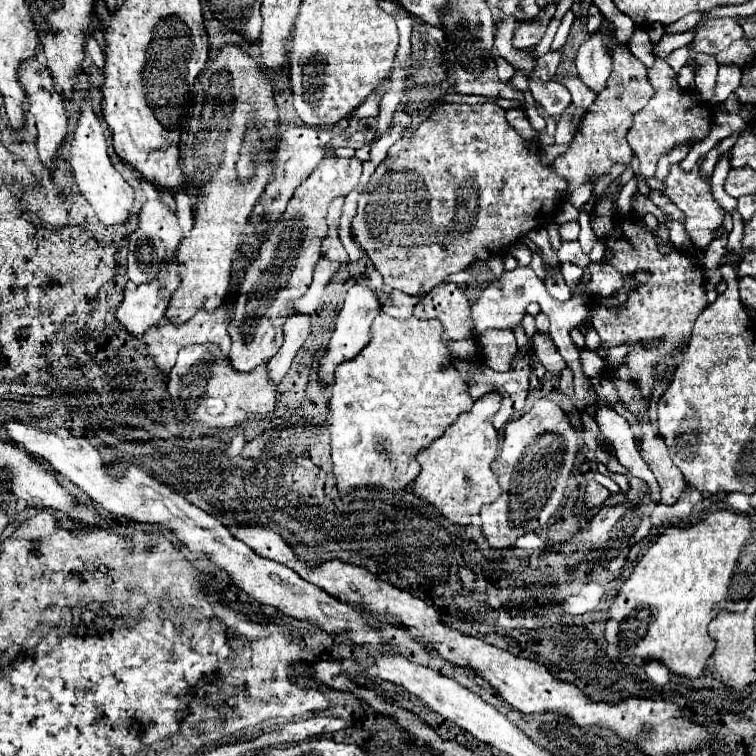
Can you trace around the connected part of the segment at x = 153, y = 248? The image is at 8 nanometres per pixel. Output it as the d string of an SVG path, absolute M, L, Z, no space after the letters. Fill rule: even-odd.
M160 189L156 199L148 199L142 205L142 211L138 213L136 231L128 239L128 269L126 269L128 279L134 283L144 283L154 279L164 257L176 251L180 237L182 229L178 225L178 213L174 209L174 197L166 189L164 191Z

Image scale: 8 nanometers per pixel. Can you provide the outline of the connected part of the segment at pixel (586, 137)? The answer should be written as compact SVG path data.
M604 31L604 39L612 43L612 75L608 77L604 91L586 109L578 125L578 133L570 141L568 151L558 155L552 165L554 171L560 177L564 177L568 183L564 195L560 197L564 201L568 201L572 191L580 185L586 185L586 183L596 185L598 179L602 175L608 175L614 165L618 163L622 163L624 167L632 165L632 149L626 143L626 133L632 127L632 115L638 113L644 107L644 103L652 97L652 87L646 79L644 63L630 53L628 45L622 45L618 39L606 35L606 31Z

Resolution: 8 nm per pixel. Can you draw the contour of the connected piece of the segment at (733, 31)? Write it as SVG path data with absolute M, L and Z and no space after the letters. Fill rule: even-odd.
M726 17L726 19L702 21L696 27L694 47L696 47L696 51L716 55L716 53L728 49L738 39L744 39L744 31L734 19Z

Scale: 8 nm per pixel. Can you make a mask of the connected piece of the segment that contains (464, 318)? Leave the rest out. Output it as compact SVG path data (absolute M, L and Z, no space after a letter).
M442 283L422 295L414 305L414 317L438 319L446 339L464 339L474 333L468 299L454 283Z

